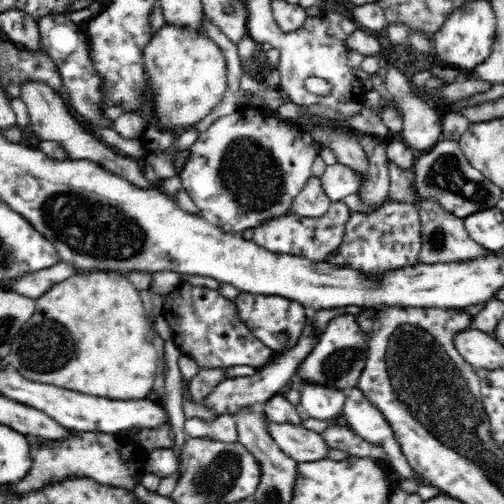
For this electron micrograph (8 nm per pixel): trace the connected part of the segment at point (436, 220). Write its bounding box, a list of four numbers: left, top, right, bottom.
[415,198,489,264]

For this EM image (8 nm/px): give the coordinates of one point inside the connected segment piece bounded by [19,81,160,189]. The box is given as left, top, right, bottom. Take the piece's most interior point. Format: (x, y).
(50, 119)

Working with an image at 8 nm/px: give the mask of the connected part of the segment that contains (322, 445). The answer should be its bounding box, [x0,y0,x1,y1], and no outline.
[268,418,332,463]

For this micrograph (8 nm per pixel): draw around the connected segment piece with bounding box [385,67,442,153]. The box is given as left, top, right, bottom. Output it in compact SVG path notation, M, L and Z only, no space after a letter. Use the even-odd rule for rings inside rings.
M395 67L386 68L385 86L392 94L403 118L399 137L414 150L428 152L442 139L441 117L433 108L415 95L411 81Z

